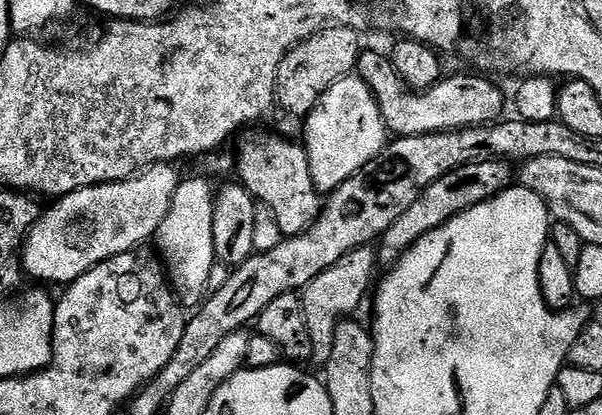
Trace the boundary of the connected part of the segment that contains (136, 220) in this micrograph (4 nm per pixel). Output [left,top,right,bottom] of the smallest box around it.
[20,163,183,287]

